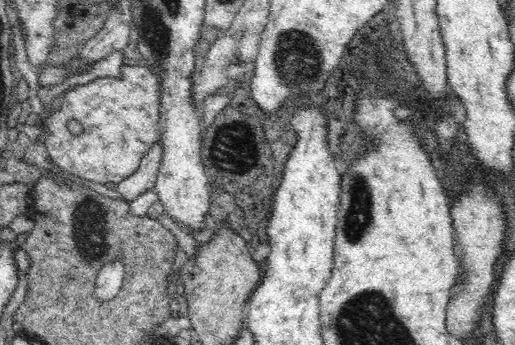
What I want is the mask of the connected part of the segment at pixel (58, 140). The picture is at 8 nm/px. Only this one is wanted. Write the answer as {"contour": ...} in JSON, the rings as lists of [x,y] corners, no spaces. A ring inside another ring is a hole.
{"contour":[[[125,61],[125,65],[123,67],[120,67],[116,71],[112,70],[111,75],[107,76],[106,79],[90,79],[90,83],[86,83],[86,85],[70,87],[70,91],[62,91],[60,97],[62,98],[61,109],[58,112],[54,112],[45,123],[45,126],[43,126],[44,130],[48,130],[48,137],[44,140],[46,140],[48,154],[50,154],[50,157],[56,165],[74,176],[101,184],[110,183],[110,181],[114,181],[114,183],[117,184],[122,183],[126,177],[130,177],[130,175],[134,175],[134,173],[138,171],[138,167],[140,167],[142,159],[150,153],[150,149],[152,149],[156,143],[161,141],[161,135],[158,127],[160,114],[159,107],[162,99],[161,83],[159,82],[158,76],[154,76],[152,69],[147,67],[145,64],[132,65],[132,63]]]}

